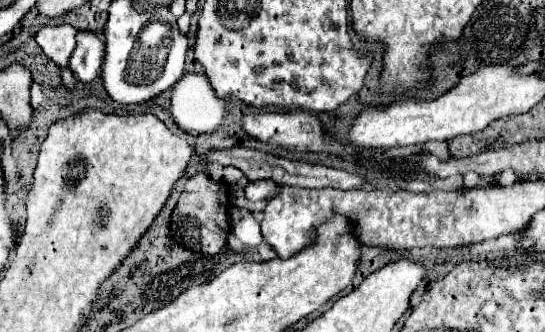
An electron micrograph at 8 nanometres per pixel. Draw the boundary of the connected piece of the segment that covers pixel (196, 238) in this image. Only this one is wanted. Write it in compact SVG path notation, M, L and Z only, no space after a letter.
M202 172L188 180L188 186L180 194L180 200L172 212L172 234L180 244L184 244L184 248L192 252L202 252L202 254L216 254L222 250L230 232L228 192L230 188L224 182L214 182Z

